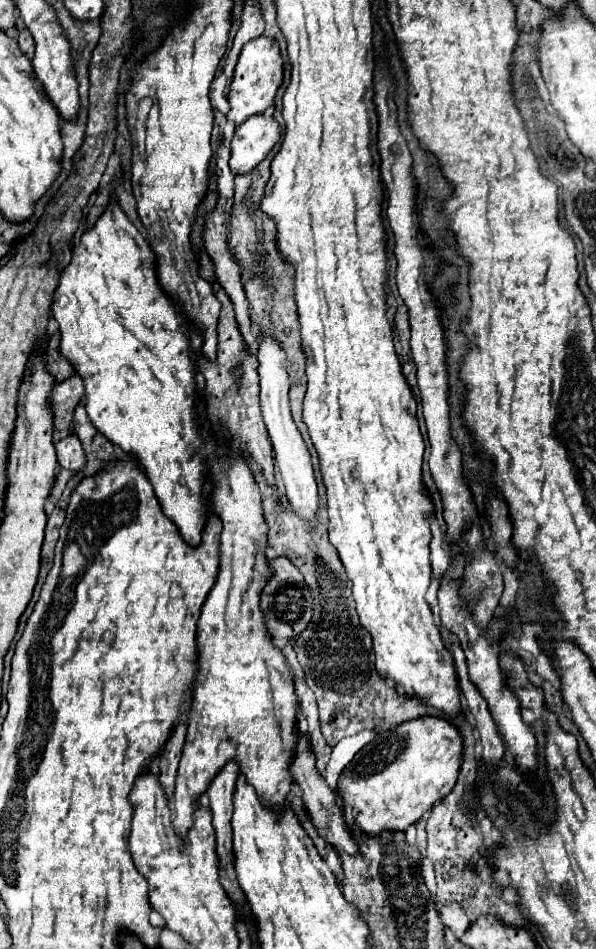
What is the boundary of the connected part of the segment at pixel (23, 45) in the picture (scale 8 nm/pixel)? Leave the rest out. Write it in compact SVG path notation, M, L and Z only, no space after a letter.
M23 28L21 32L19 32L19 38L17 38L17 42L19 42L19 48L21 48L21 52L31 60L33 58L33 52L35 52L35 42L33 42L33 36L31 36L31 32L27 32L27 28Z

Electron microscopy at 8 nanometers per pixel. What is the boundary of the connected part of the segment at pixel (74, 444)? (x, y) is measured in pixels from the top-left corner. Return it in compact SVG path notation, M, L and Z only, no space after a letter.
M69 434L63 440L59 440L55 448L57 448L57 462L61 468L71 472L81 472L85 468L85 462L87 462L85 452L75 434Z

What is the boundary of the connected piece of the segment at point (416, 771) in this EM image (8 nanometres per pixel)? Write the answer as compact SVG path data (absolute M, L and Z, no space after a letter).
M433 716L415 718L383 730L355 754L339 778L341 798L351 806L355 826L363 828L367 836L377 836L383 830L405 830L453 790L461 760L463 738L453 724Z

